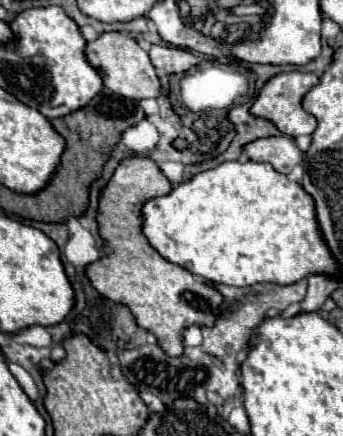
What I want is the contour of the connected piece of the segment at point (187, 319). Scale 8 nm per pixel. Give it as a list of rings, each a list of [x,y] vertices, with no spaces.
[[[132,156],[120,162],[116,174],[100,196],[98,210],[100,236],[112,252],[90,264],[86,276],[102,296],[126,304],[138,326],[152,330],[160,348],[168,356],[180,356],[184,352],[182,332],[188,326],[212,326],[216,316],[220,316],[220,304],[224,298],[216,288],[198,280],[186,268],[164,260],[148,244],[148,238],[142,232],[142,206],[154,196],[166,196],[170,190],[170,180],[154,160]]]

